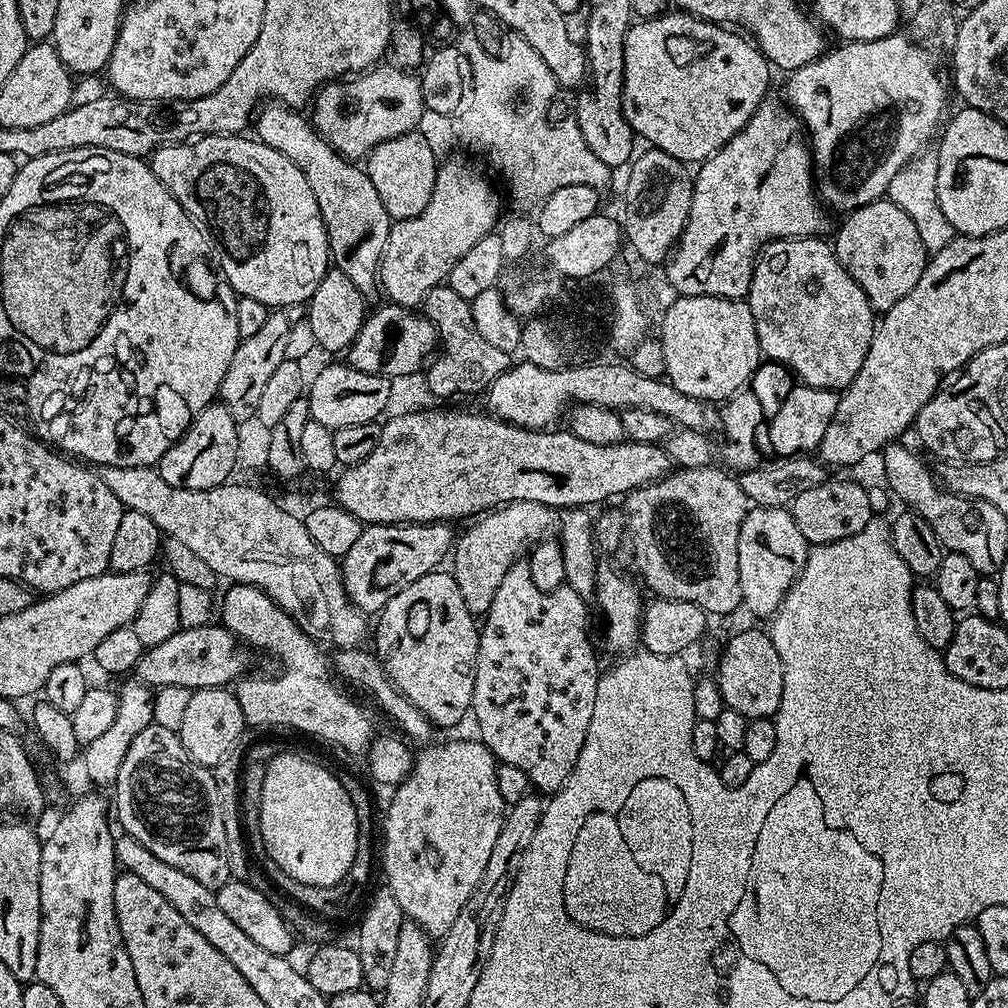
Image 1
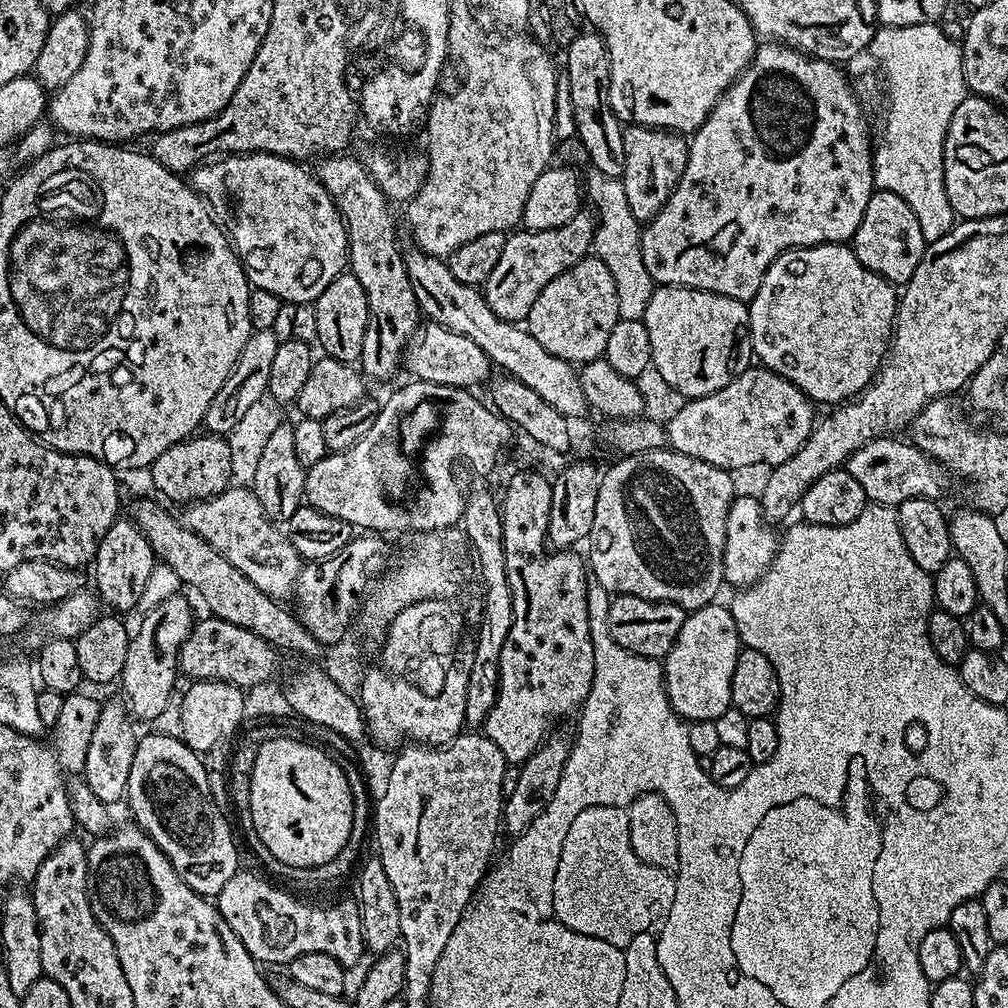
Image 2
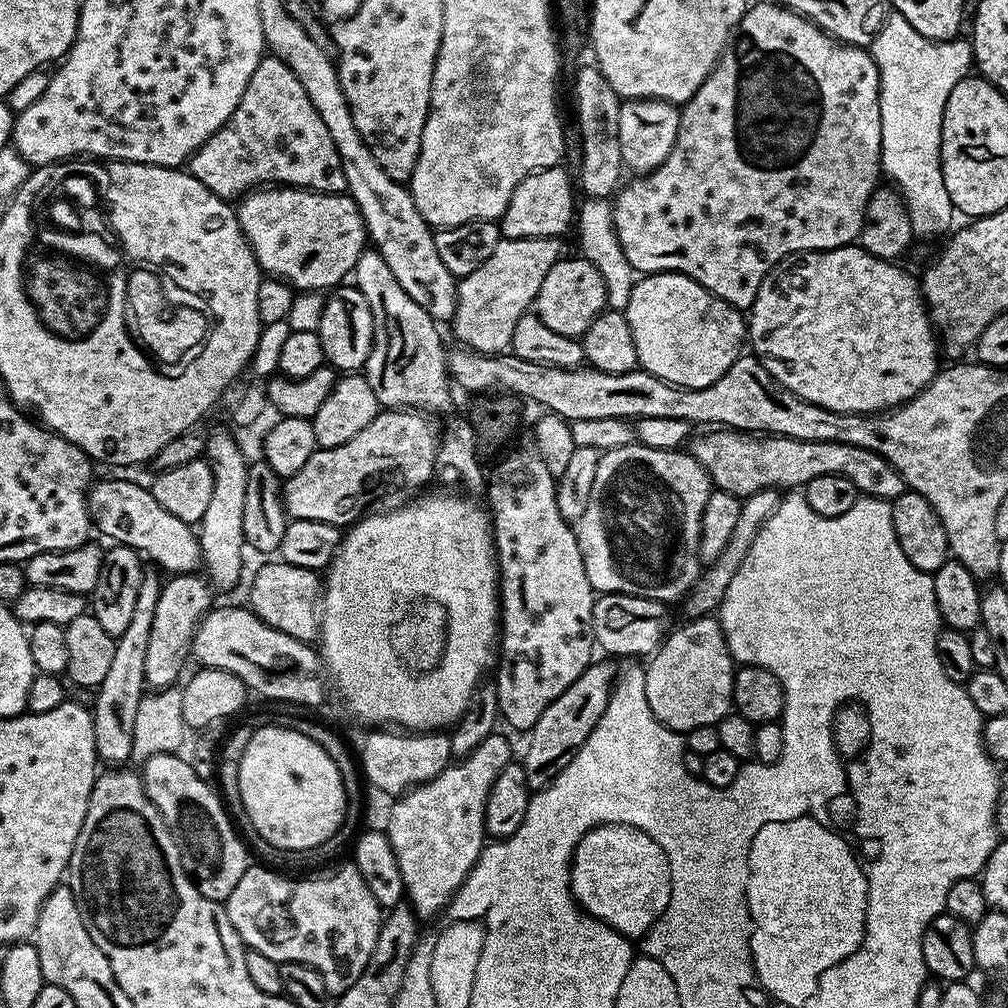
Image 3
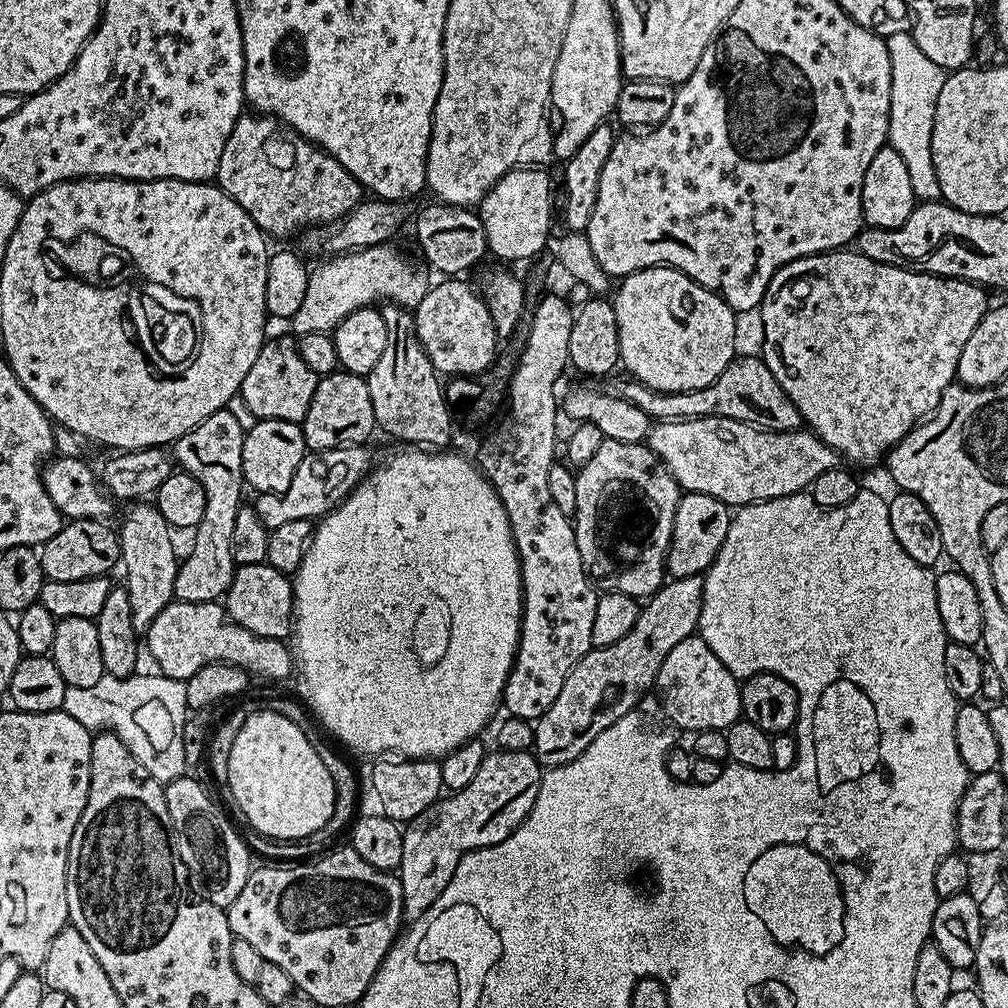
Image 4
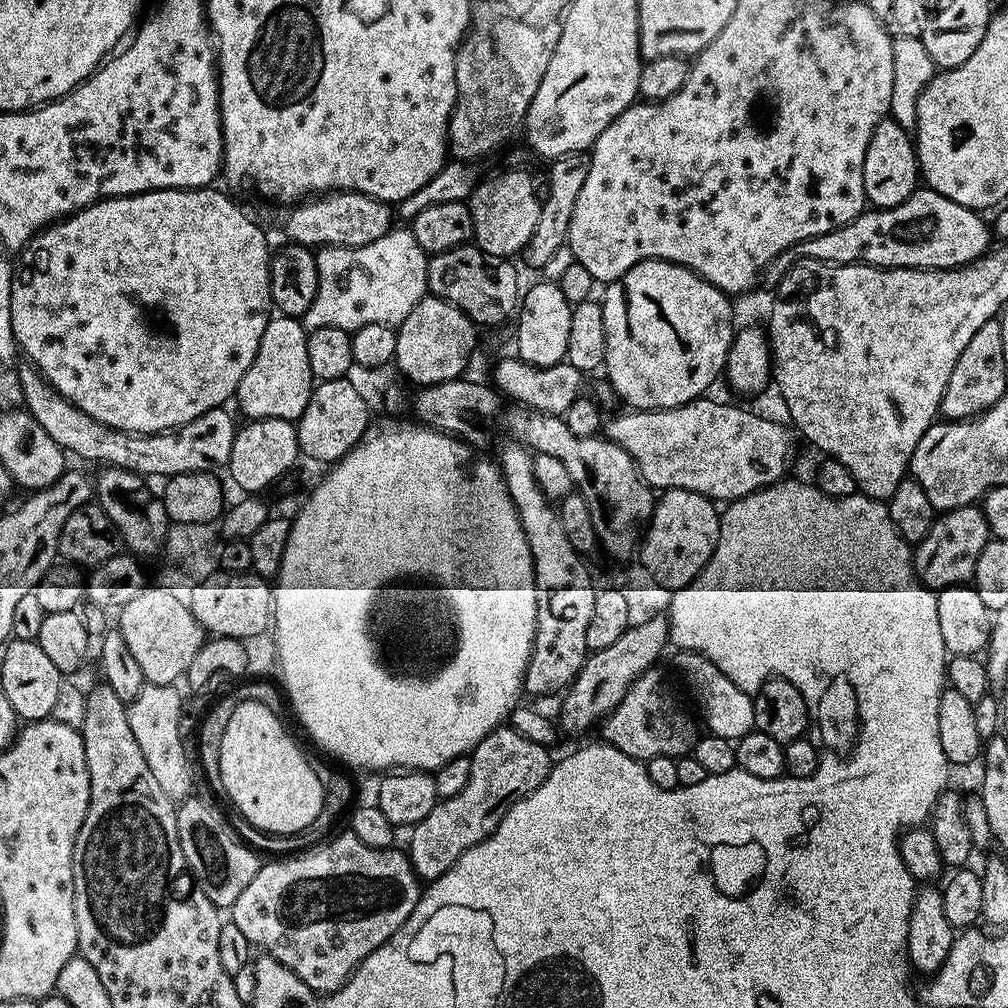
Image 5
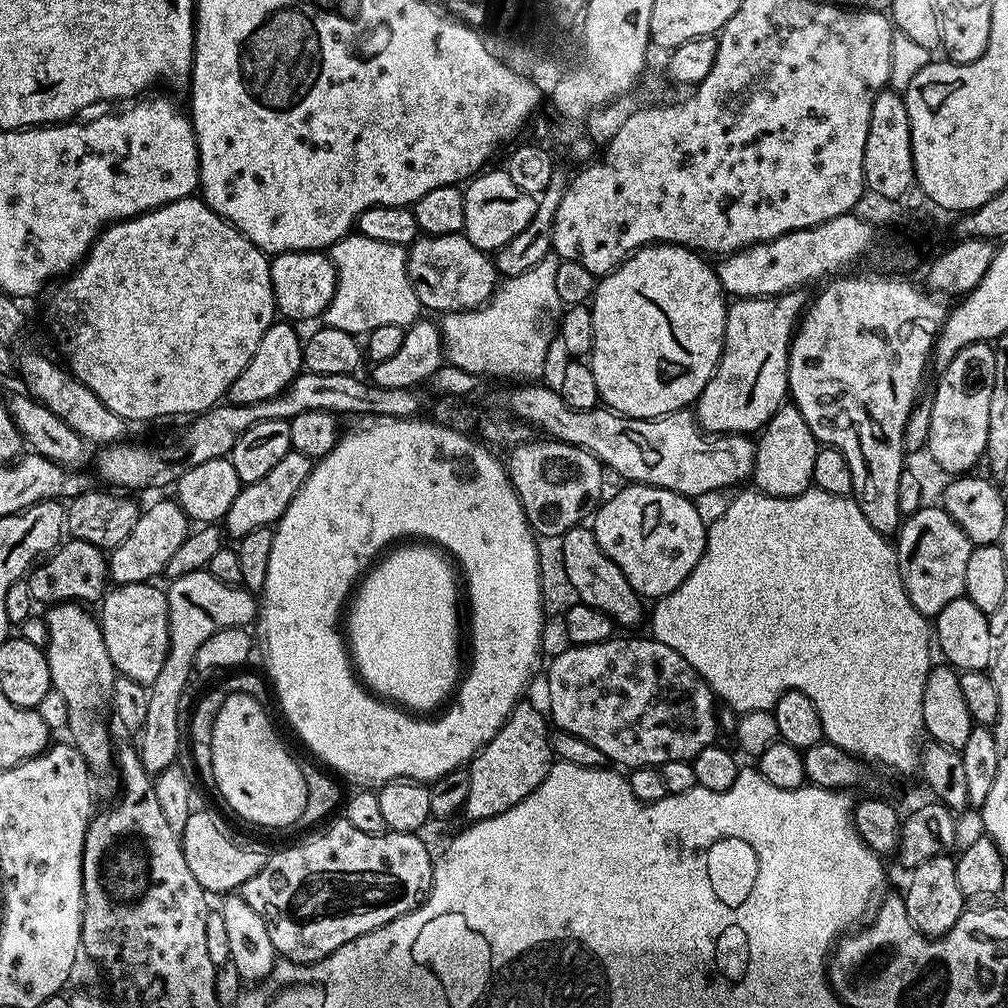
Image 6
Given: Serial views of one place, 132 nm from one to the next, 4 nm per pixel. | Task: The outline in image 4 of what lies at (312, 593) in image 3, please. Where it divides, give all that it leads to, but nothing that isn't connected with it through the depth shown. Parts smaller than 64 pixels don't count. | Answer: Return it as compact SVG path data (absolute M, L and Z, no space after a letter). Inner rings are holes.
M267 562L254 566L239 566L227 592L222 597L224 611L238 626L267 640L287 641L294 632L293 581Z

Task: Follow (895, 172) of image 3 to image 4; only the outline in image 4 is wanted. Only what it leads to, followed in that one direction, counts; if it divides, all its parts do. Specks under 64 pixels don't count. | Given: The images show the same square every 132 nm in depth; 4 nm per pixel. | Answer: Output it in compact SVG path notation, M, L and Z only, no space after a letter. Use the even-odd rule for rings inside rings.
M908 32L887 37L890 54L890 114L888 115L887 143L898 150L906 170L910 173L910 186L914 186L917 201L940 200L938 174L934 174L932 157L932 131L934 130L934 110L938 106L938 94L942 94L945 69L938 67L922 50L918 50L916 40Z

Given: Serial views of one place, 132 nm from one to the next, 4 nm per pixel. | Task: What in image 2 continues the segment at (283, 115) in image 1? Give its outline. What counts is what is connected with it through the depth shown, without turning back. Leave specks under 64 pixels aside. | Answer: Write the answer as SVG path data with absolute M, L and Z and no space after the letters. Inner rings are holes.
M332 154L323 157L316 169L317 179L324 189L330 194L347 226L348 238L348 268L361 282L366 291L368 303L368 325L366 326L366 338L362 338L362 354L358 364L365 377L373 376L376 380L388 380L396 371L401 371L402 361L406 355L406 349L412 343L418 329L422 324L422 313L418 302L415 300L413 284L406 274L403 251L398 248L394 222L388 210L389 201L373 181L365 163L356 160L349 154Z

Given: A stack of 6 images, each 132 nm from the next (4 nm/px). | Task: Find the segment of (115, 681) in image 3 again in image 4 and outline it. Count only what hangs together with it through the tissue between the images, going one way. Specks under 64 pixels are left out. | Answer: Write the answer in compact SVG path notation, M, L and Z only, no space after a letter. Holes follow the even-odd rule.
M136 502L124 516L124 521L118 524L118 535L120 537L120 558L122 569L124 568L123 587L128 590L130 598L130 614L134 614L134 630L137 634L147 633L150 622L166 610L166 606L174 599L174 578L178 567L178 555L176 556L176 544L172 541L173 529L168 527L166 518L156 509L155 503Z

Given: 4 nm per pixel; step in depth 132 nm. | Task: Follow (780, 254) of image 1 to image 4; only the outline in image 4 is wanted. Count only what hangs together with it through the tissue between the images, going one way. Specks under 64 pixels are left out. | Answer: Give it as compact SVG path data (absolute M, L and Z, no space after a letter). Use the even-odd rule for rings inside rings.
M837 250L820 252L816 256L803 256L777 270L759 306L760 324L764 327L762 359L770 374L774 374L778 386L782 386L790 402L794 402L794 406L800 412L801 421L817 438L826 442L826 446L833 448L837 457L844 459L845 456L856 464L876 464L879 460L881 463L891 448L903 440L910 429L915 428L935 410L948 385L956 380L958 358L962 358L962 346L966 346L970 334L974 334L974 326L978 326L978 322L990 307L987 295L989 296L989 293L981 285L973 284L970 280L955 280L953 276L932 276L929 272L911 272L909 268L879 264L855 250Z

